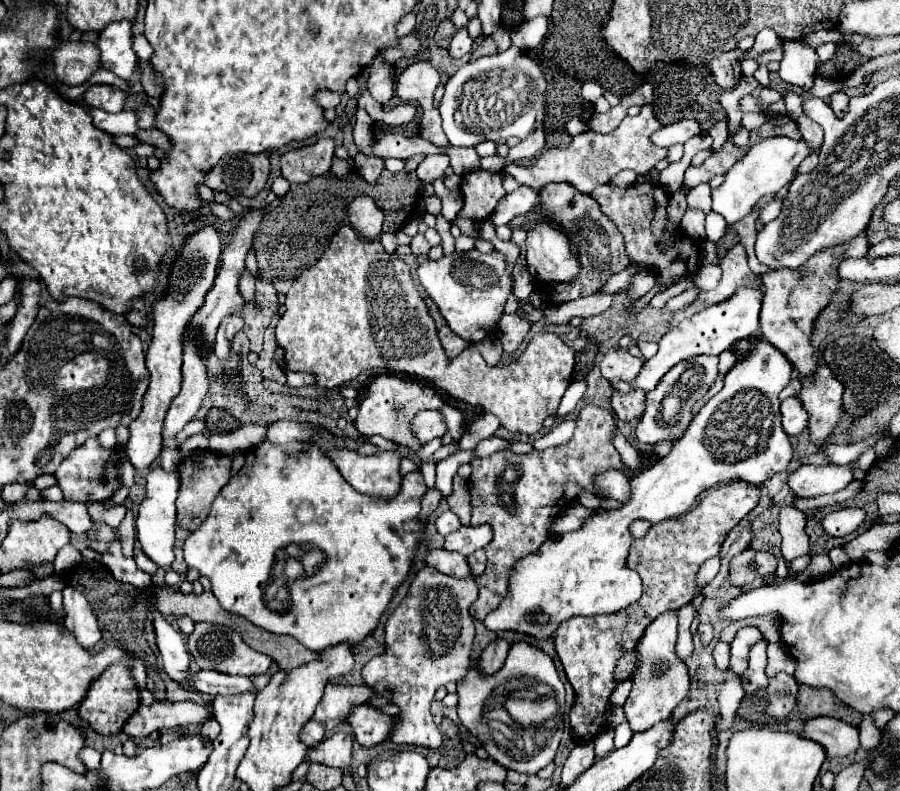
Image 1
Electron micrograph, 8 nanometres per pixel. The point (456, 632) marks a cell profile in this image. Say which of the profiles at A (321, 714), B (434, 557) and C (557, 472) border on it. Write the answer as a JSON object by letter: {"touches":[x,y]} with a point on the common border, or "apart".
{"A":{"touches":[369,686]},"B":{"touches":[447,574]},"C":{"touches":[474,600]}}

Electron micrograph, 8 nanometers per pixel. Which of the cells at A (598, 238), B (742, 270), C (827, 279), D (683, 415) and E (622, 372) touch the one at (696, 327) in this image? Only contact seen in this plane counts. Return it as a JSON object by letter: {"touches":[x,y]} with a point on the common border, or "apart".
{"A":"apart","B":{"touches":[710,306]},"C":{"touches":[761,304]},"D":{"touches":[680,363]},"E":{"touches":[634,378]}}

